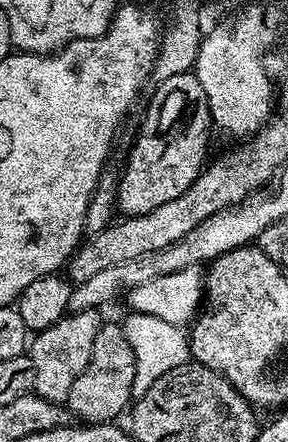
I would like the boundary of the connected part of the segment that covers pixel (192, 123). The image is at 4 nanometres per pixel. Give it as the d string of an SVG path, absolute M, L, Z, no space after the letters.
M190 71L169 77L159 82L154 88L154 96L146 107L146 116L138 127L138 136L134 139L134 148L126 155L126 168L117 176L116 207L123 216L152 213L152 209L160 209L168 201L176 201L196 181L198 174L204 170L207 162L206 134L212 131L208 97L204 97L204 89L200 81Z

